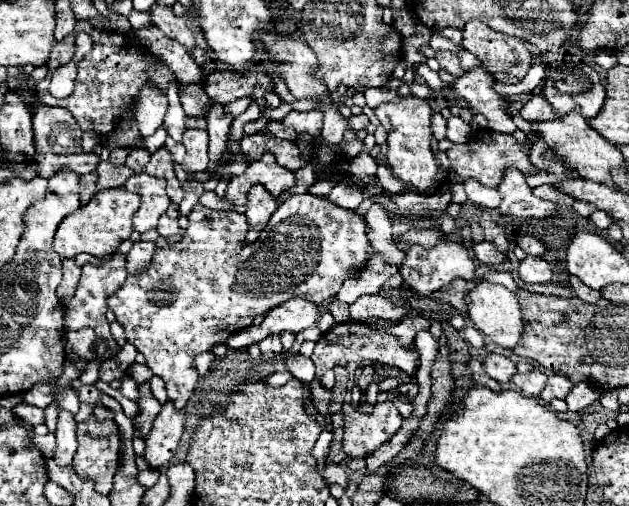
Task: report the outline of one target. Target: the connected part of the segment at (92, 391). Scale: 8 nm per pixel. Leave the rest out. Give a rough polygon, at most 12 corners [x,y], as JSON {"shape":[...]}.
{"shape":[[76,380],[68,388],[78,394],[80,402],[100,402],[100,392],[92,384]]}

